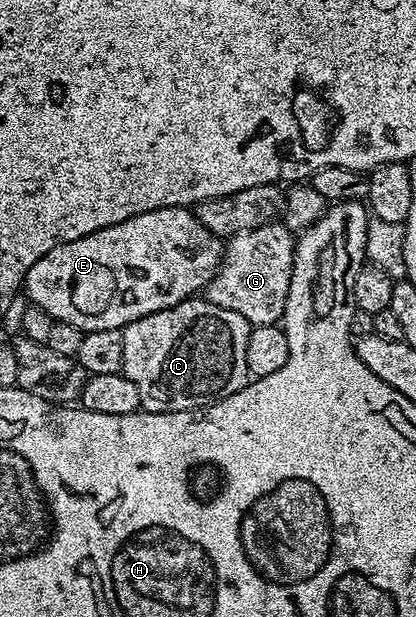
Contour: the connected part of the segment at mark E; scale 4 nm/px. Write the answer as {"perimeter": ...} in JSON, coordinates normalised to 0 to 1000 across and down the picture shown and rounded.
{"perimeter":[[[392,335],[389,339],[370,339],[361,345],[332,345],[332,352],[313,352],[303,358],[284,358],[284,365],[264,365],[255,371],[236,371],[207,384],[188,384],[188,391],[168,391],[120,404],[120,410],[91,417],[91,423],[82,423],[82,429],[72,429],[72,442],[63,442],[53,472],[60,480],[67,476],[65,489],[75,496],[91,501],[111,501],[111,507],[120,507],[125,517],[147,524],[188,527],[188,533],[197,538],[209,540],[236,533],[293,533],[361,507],[380,507],[389,501],[409,501],[438,488],[464,483],[474,475],[488,473],[498,467],[500,459],[517,451],[519,439],[526,438],[536,417],[538,394],[531,382],[505,378],[505,371],[495,371],[495,365],[486,365],[478,352],[454,337]]]}

